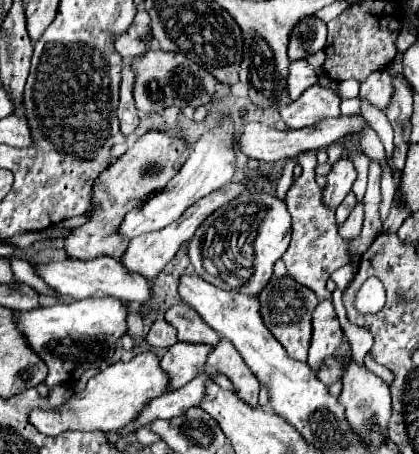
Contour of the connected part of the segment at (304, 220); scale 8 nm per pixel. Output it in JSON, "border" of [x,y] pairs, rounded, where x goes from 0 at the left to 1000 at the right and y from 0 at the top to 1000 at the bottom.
{"border":[[[752,337],[714,341],[723,385],[695,407],[695,416],[680,430],[685,460],[699,478],[699,526],[695,526],[695,540],[671,570],[685,584],[685,597],[699,610],[709,610],[718,628],[747,637],[761,659],[780,654],[790,663],[790,641],[780,641],[780,632],[776,632],[790,597],[838,579],[838,570],[847,570],[847,562],[862,562],[866,553],[876,553],[876,544],[890,535],[900,513],[909,513],[909,482],[905,482],[905,469],[900,469],[900,452],[909,443],[909,421],[905,421],[909,370],[895,355],[883,355],[871,425],[871,456],[876,460],[871,460],[866,504],[862,504],[862,513],[847,531],[819,531],[809,522],[809,509],[804,509],[809,500],[804,500],[804,487],[800,487],[800,460],[780,460],[780,452],[771,452],[771,416],[752,403],[752,363],[757,363],[752,350],[757,350]]]}

